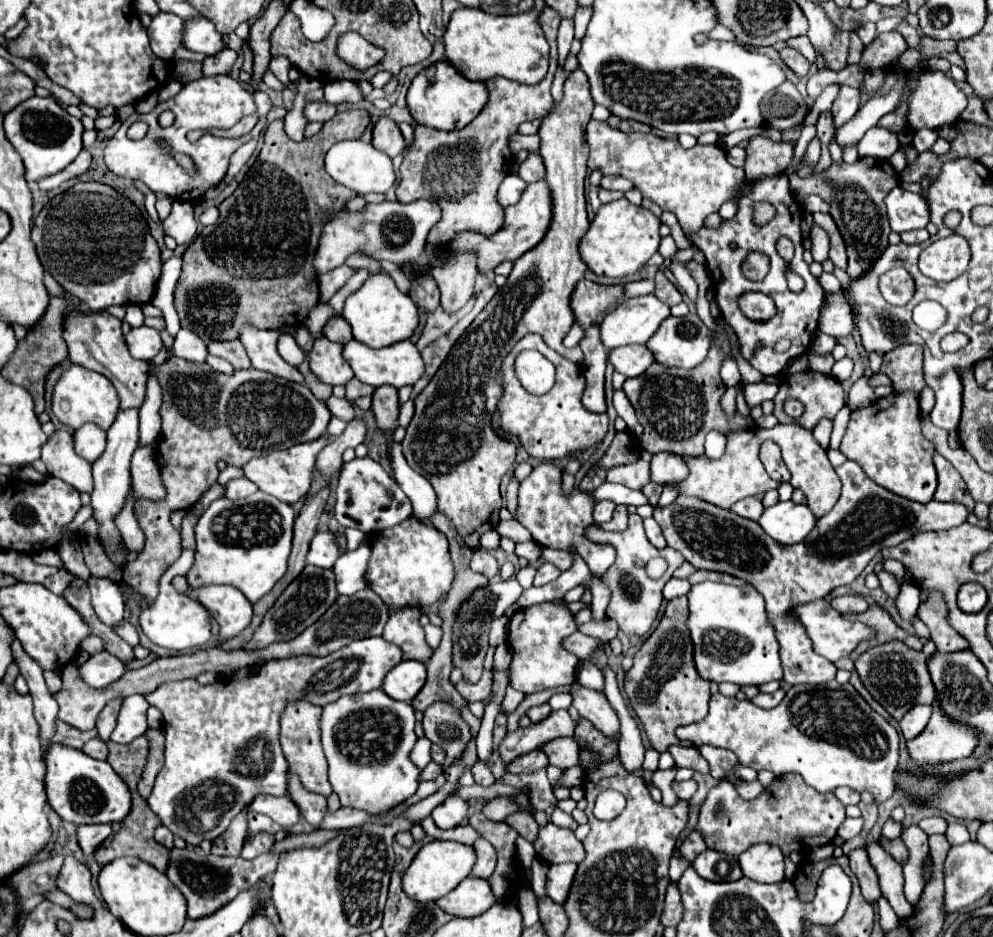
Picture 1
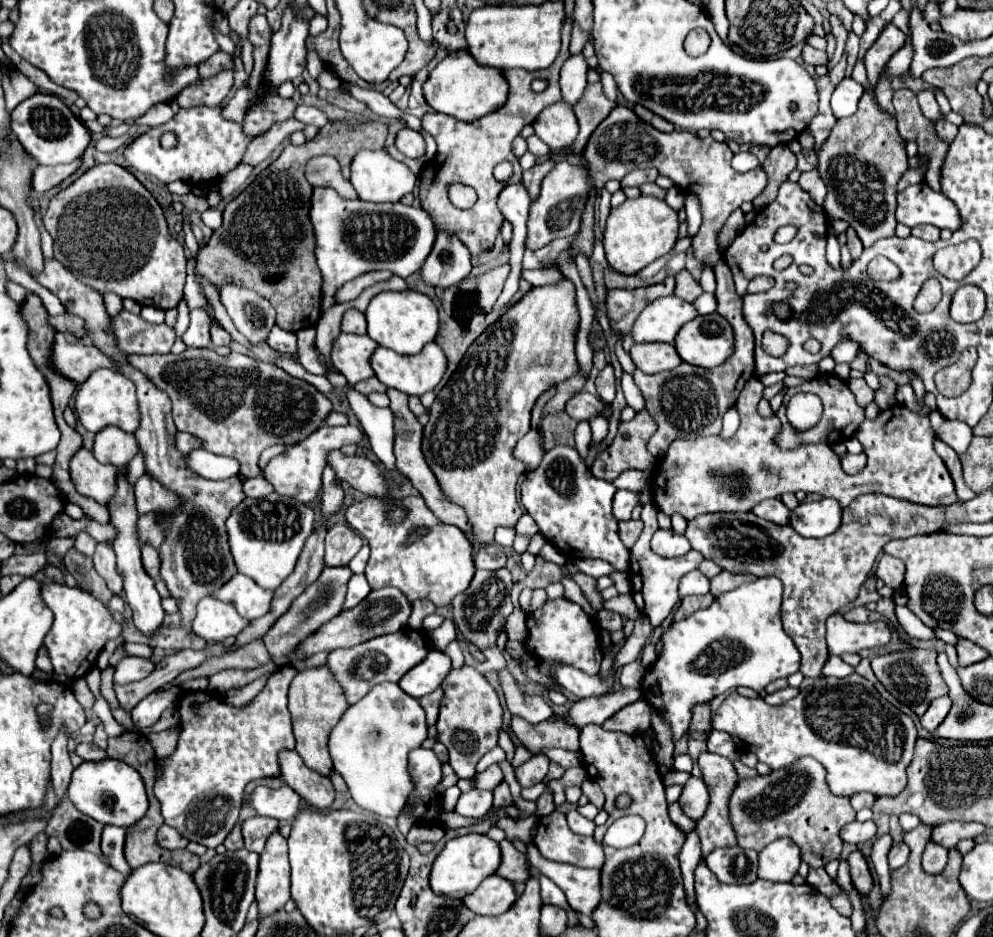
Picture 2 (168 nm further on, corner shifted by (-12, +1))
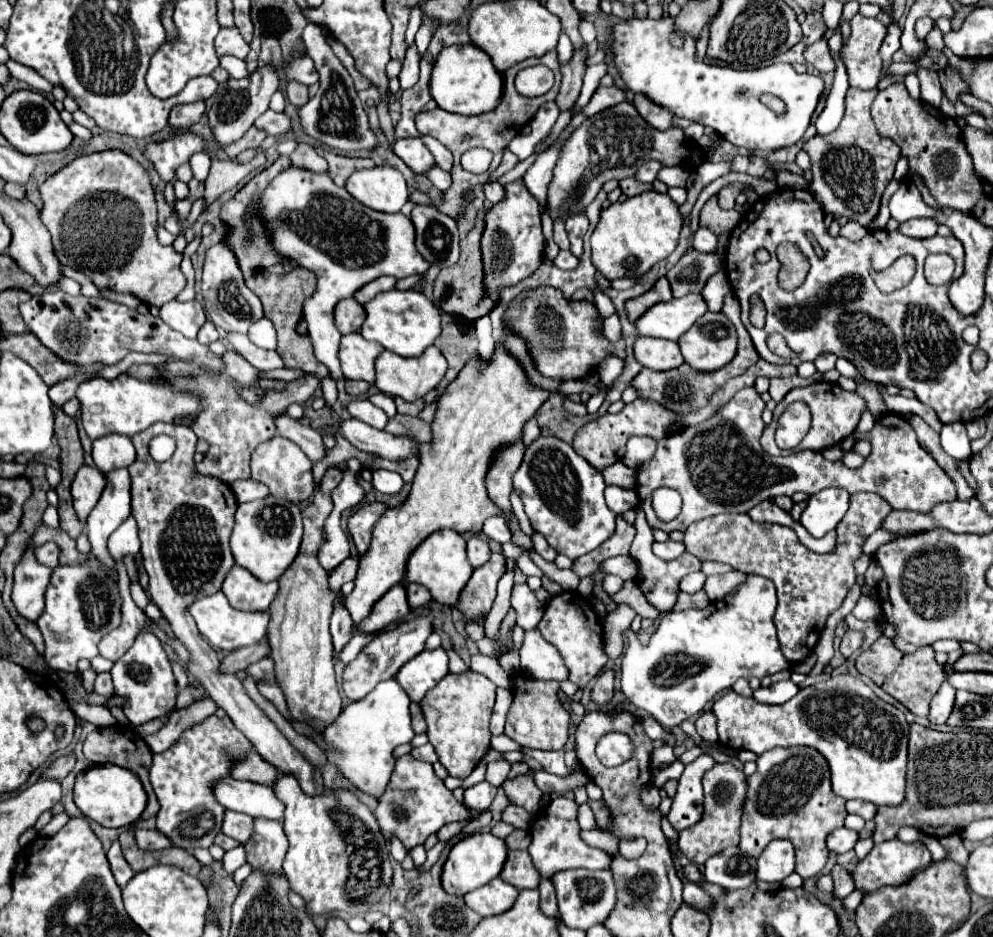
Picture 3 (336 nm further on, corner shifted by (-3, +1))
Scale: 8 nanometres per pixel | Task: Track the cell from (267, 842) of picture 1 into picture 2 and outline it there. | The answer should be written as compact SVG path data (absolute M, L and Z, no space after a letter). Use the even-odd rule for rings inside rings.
M254 817L254 819L248 819L248 821L242 825L244 847L246 847L248 851L262 853L268 837L270 837L274 831L278 831L278 821L276 821L276 819L270 819L270 817Z

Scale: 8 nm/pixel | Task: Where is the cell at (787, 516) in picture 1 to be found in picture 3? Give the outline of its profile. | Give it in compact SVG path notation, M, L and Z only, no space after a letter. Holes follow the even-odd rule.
M829 487L811 495L807 509L801 515L801 525L813 537L823 537L831 529L835 529L847 513L849 497L851 495L841 487Z

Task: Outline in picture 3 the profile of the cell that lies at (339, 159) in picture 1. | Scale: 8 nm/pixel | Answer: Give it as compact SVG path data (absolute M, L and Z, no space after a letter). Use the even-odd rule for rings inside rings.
M393 167L361 169L347 179L345 189L365 207L381 213L397 213L409 201L409 191L401 171Z

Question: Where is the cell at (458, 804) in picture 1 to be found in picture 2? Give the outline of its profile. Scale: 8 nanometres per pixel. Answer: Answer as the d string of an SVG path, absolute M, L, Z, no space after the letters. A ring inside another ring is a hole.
M472 789L468 793L462 793L456 803L456 813L462 817L482 817L492 809L492 791Z

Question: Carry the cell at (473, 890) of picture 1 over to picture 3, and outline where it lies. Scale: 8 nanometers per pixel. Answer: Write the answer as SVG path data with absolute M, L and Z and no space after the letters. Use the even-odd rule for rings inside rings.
M497 877L489 885L477 889L473 893L467 893L465 903L473 911L481 913L483 917L489 917L489 915L501 915L507 909L511 909L517 901L517 895L519 895L519 891L513 885L509 885Z

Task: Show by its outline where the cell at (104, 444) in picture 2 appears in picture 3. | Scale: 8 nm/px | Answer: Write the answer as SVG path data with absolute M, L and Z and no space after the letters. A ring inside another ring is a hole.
M113 435L113 437L101 437L101 441L93 441L93 461L95 461L97 469L103 473L119 469L119 467L129 467L135 459L137 459L137 453L135 453L135 447L129 437Z

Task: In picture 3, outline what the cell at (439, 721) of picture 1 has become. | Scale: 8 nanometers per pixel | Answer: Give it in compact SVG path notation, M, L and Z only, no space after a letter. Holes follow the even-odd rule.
M475 671L463 675L449 673L419 703L427 721L429 743L435 747L441 765L449 771L451 777L465 779L489 751L491 741L489 719L493 703L495 703L495 685Z

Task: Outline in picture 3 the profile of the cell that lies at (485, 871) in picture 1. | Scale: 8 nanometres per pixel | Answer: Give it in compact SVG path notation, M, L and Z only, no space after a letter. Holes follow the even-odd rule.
M509 851L509 861L501 871L501 879L511 883L517 889L537 889L541 875L537 873L537 869L533 869L527 851L519 851L519 857L515 851Z

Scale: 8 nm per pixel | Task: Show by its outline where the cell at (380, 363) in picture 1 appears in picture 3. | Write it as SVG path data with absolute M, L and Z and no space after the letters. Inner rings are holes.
M429 347L421 357L415 357L415 359L405 359L391 351L383 351L381 359L377 359L375 369L377 369L375 387L381 393L391 395L391 397L401 397L401 399L413 403L439 385L439 381L445 377L445 371L447 371L447 359L443 357L443 353L437 347Z

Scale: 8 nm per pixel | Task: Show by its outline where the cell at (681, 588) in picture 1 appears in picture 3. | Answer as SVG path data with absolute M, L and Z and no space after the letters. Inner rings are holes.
M701 571L689 573L689 575L685 575L685 577L681 579L681 591L685 591L685 593L697 593L699 589L703 589L705 579L707 579L707 577L705 577Z

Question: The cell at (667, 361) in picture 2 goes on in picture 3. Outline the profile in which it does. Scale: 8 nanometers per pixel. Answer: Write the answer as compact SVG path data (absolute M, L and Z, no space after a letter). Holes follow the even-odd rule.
M639 337L635 341L635 357L643 367L653 371L669 371L685 363L679 345L669 339L655 339L655 337Z

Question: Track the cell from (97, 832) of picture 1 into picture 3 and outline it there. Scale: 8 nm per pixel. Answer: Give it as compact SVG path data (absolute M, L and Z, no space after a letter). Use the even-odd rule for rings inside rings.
M115 841L115 843L111 845L111 849L107 851L107 859L109 859L109 863L111 863L111 871L113 871L113 875L115 875L117 885L119 885L119 887L125 887L125 885L131 881L133 871L131 871L131 867L127 865L127 861L125 861L125 857L123 857L121 847L119 847L117 841Z

